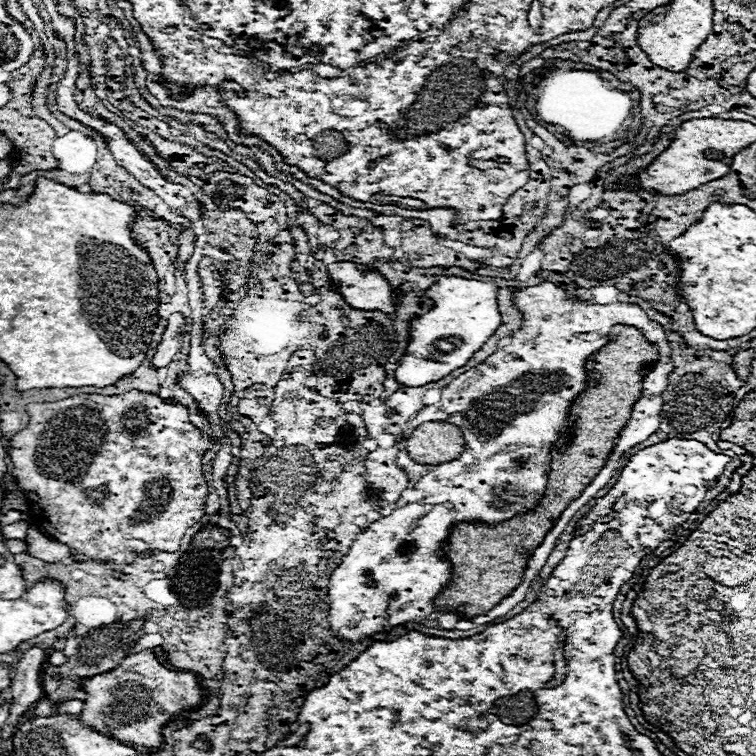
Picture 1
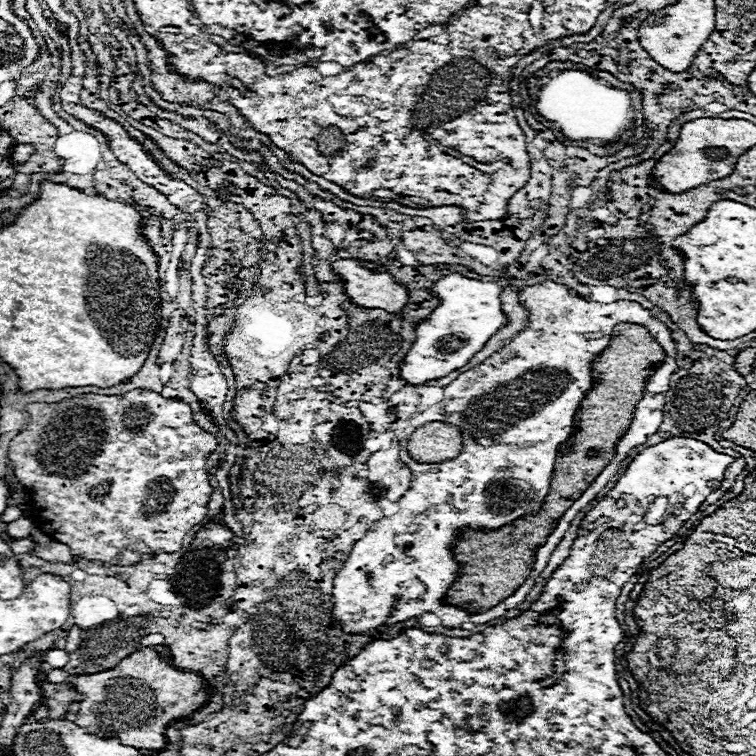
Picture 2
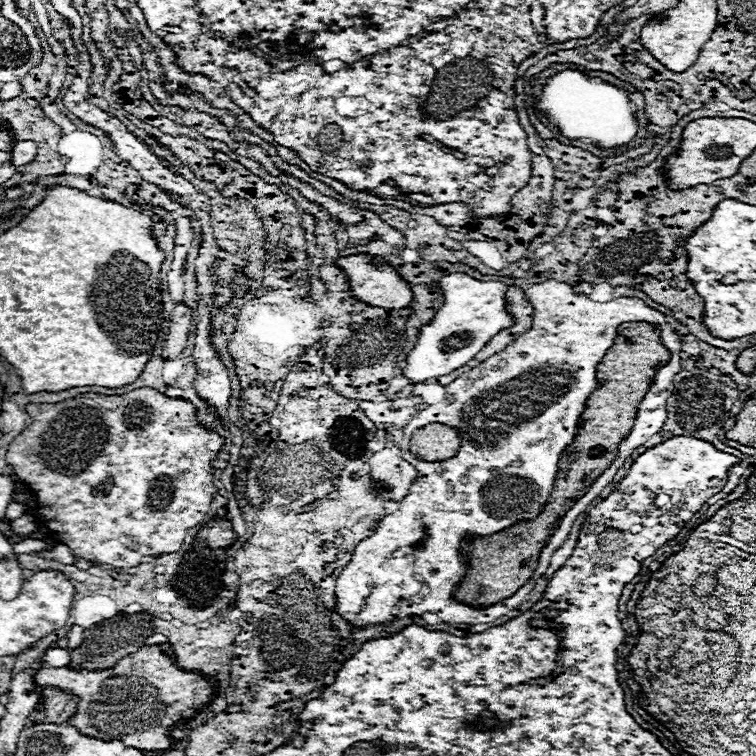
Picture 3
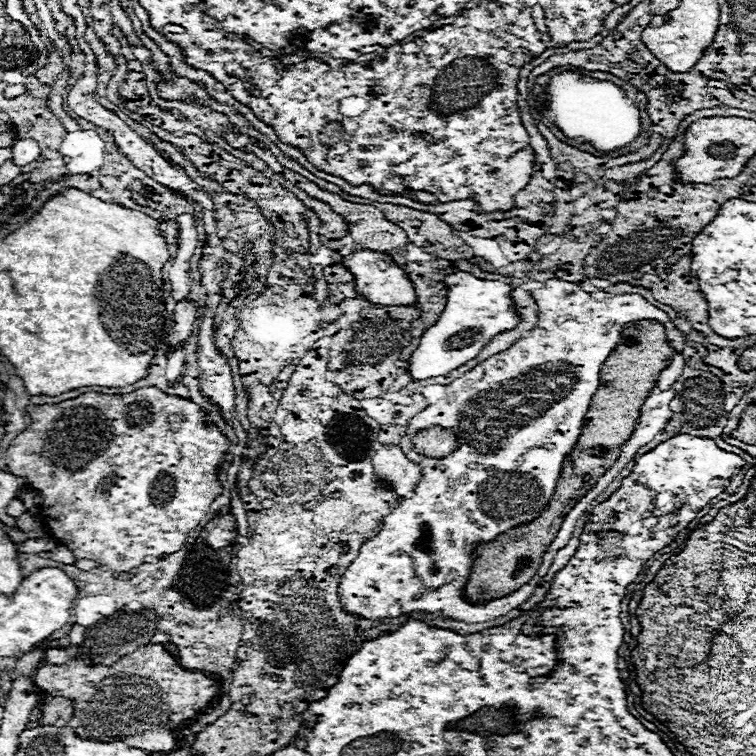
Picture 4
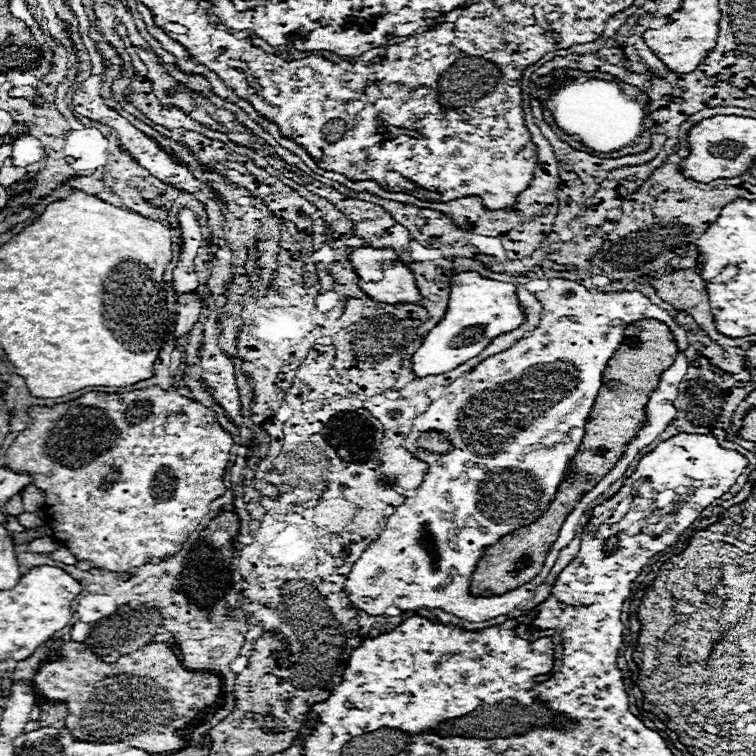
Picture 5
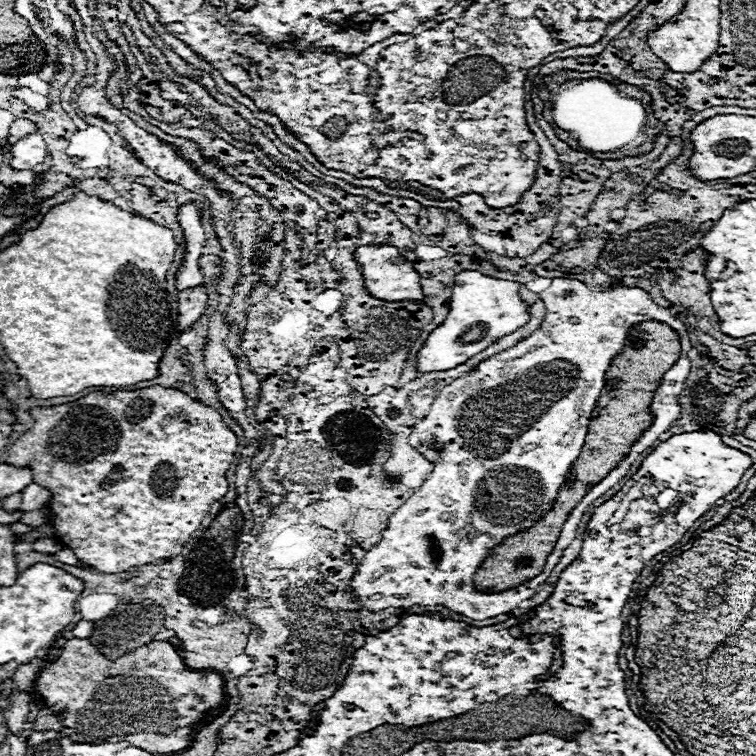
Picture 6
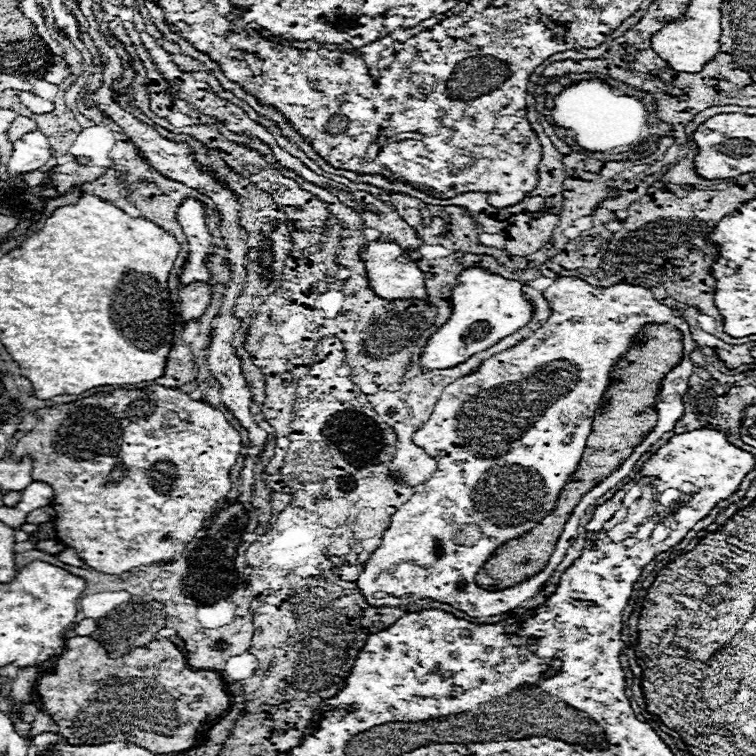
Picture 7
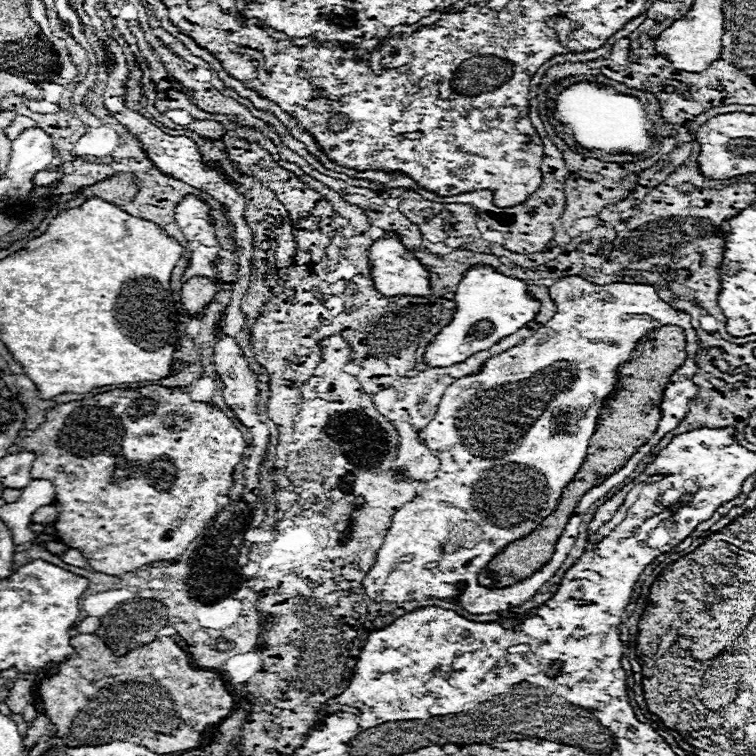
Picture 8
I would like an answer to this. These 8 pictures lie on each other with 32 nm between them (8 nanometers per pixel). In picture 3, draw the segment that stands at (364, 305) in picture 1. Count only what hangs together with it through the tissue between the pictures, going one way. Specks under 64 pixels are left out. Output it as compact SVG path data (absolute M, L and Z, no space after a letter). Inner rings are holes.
M352 254L346 258L340 258L336 262L336 266L340 266L348 276L350 276L350 286L352 286L352 294L370 304L370 306L380 306L380 308L404 308L412 302L412 288L410 284L384 260L380 260L378 256L370 256L370 254Z

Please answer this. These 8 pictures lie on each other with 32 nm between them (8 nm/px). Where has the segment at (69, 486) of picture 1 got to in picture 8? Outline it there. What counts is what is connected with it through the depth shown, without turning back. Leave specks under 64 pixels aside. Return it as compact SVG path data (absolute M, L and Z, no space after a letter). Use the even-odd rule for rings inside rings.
M152 384L58 404L34 436L22 438L18 452L38 452L32 478L50 480L56 486L54 506L60 516L54 526L60 542L80 550L96 572L120 576L158 560L178 560L188 544L208 530L234 484L234 468L242 462L244 448L242 432L222 410L192 402L178 388Z

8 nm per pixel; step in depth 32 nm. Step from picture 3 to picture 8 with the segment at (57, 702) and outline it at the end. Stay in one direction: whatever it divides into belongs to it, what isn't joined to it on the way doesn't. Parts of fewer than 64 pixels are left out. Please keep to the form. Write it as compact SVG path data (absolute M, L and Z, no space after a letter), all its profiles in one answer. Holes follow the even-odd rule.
M40 714L40 716L32 722L32 726L28 728L28 732L26 732L26 736L24 736L24 748L30 750L30 748L36 746L36 742L38 742L40 736L54 736L54 734L56 734L56 726L54 726L44 714Z

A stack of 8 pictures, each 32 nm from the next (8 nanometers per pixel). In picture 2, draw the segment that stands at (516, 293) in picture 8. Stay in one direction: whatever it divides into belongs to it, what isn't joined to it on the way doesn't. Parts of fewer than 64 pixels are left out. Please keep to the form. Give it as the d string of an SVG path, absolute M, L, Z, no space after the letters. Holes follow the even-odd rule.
M462 274L442 276L430 290L430 294L436 294L440 298L440 306L426 322L420 322L416 326L416 342L404 358L400 376L408 384L416 386L428 380L438 380L464 366L478 350L482 350L490 336L508 324L500 302L502 290L504 286L498 282L480 282Z

